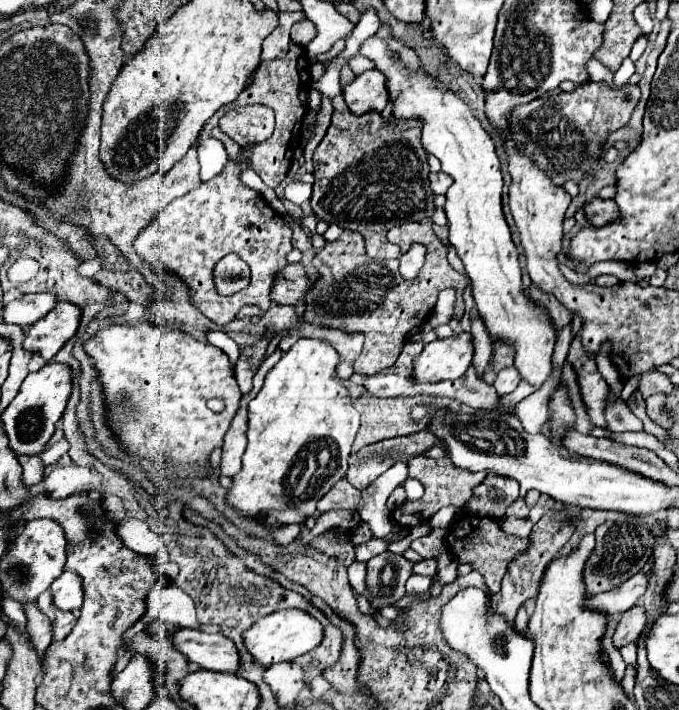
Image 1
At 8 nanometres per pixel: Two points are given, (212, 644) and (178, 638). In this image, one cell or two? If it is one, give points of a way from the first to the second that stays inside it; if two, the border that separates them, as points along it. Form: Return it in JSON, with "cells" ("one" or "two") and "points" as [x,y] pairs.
{"cells":"one","points":[[212,645],[184,647]]}

